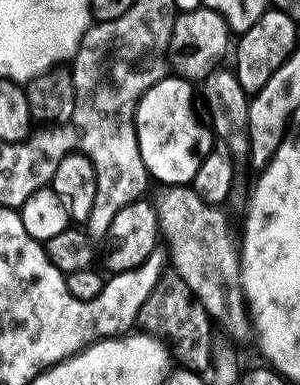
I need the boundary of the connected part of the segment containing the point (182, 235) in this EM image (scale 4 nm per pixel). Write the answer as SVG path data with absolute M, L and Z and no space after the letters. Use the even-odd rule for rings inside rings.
M167 186L163 193L153 200L155 214L159 219L159 234L169 257L174 275L179 276L189 290L205 306L208 316L216 325L219 324L235 340L252 339L251 318L247 311L247 301L243 299L243 273L239 271L239 254L241 251L237 238L231 235L231 224L227 221L224 209L207 204L190 186Z

